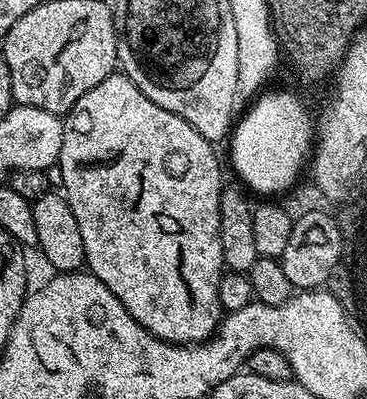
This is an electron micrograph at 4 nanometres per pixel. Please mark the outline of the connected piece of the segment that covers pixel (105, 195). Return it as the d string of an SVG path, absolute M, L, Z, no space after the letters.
M121 72L108 75L92 92L84 92L80 100L76 100L70 113L65 115L62 124L62 143L60 144L60 156L56 163L56 171L62 177L61 193L66 202L72 208L72 216L76 216L76 224L80 224L80 236L84 240L84 252L86 253L86 266L89 273L97 278L128 308L132 320L136 320L152 336L156 336L165 342L174 342L177 346L193 346L207 341L214 336L218 323L223 317L224 311L218 299L220 280L224 273L222 265L222 249L220 248L220 196L224 179L222 179L222 166L214 155L215 147L188 120L176 116L176 112L168 112L168 108L160 108L136 84L131 78Z

